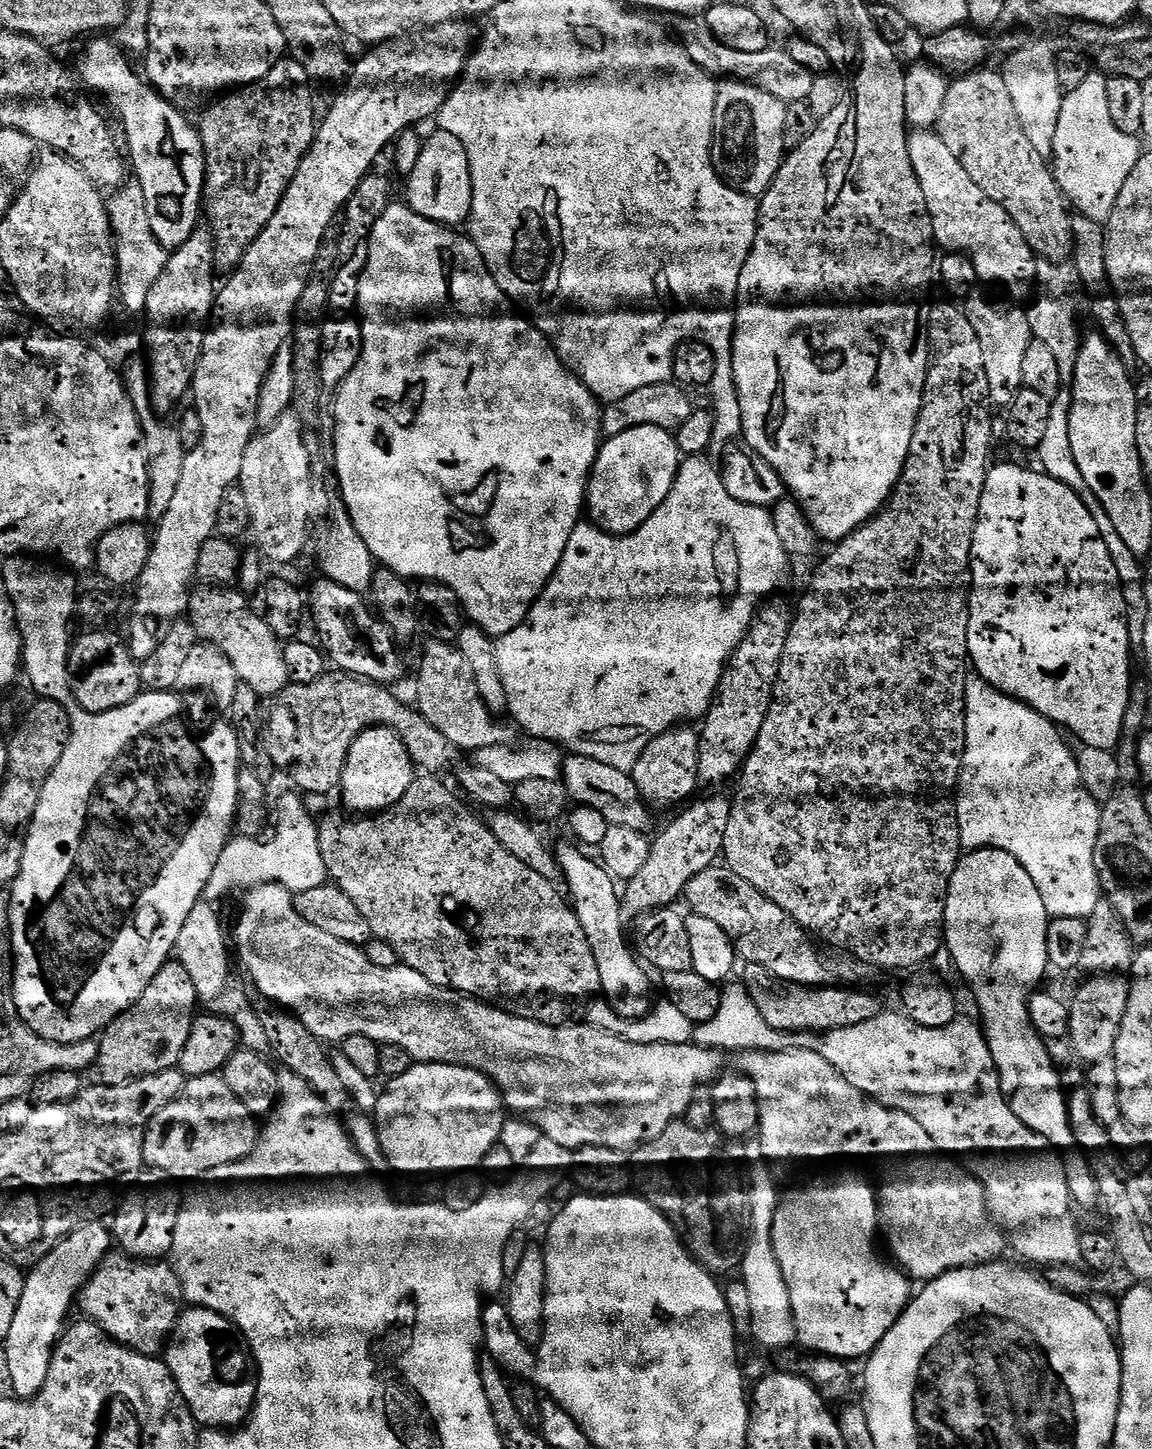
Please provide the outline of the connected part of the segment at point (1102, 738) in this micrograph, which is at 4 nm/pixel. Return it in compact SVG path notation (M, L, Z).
M993 463L988 469L980 503L980 517L976 519L976 529L972 535L968 593L968 658L974 672L990 687L997 688L1006 696L1012 696L1016 701L1028 704L1065 733L1073 732L1081 740L1079 743L1083 747L1113 751L1115 744L1124 736L1124 719L1128 702L1132 699L1132 648L1134 642L1128 633L1124 587L1120 584L1118 570L1110 558L1110 550L1098 530L1098 522L1094 522L1094 514L1088 509L1085 497L1043 471L1031 472L1030 469L1019 468L1016 464Z

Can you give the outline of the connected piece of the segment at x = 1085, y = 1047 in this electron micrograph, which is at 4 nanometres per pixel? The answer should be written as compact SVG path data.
M1096 974L1081 986L1076 997L1070 1000L1068 1013L1067 1039L1072 1040L1072 1048L1091 1066L1112 1059L1112 1051L1116 1048L1116 1039L1122 1018L1126 1014L1129 981L1120 974Z

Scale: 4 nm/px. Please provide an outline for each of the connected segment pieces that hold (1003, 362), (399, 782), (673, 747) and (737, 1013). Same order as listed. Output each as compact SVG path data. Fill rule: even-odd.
M980 294L967 297L963 310L970 318L970 326L974 326L978 342L982 346L991 403L1007 406L1012 403L1023 385L1022 360L1034 339L1027 311L1003 312L1002 309L995 308L990 301L983 300Z
M368 728L352 743L344 757L344 772L340 776L338 792L344 795L343 807L349 813L375 814L393 808L406 790L410 790L417 775L418 769L406 750L404 740L393 728Z
M677 726L666 734L654 738L654 742L646 746L646 750L640 755L630 773L645 804L656 810L668 808L671 804L683 805L693 795L691 792L698 788L696 775L699 753L700 733L695 727Z
M728 982L723 985L718 1002L718 1014L714 1014L714 1018L710 1018L710 1022L705 1024L693 1025L687 1017L684 1017L682 1010L667 1000L662 1000L661 1003L659 1001L653 1005L647 1016L636 1020L621 1018L607 1001L604 1003L604 1008L596 1008L590 1004L589 1010L596 1010L596 1020L600 1020L600 1029L606 1029L607 1032L613 1032L636 1043L684 1045L691 1043L694 1038L695 1043L699 1044L701 1048L717 1050L729 1050L728 1048L775 1049L781 1043L781 1041L779 1042L782 1040L781 1033L774 1031L762 1018L762 1014L758 1014L758 1006L754 1006L743 983L732 983ZM693 1032L696 1032L696 1036L692 1036Z

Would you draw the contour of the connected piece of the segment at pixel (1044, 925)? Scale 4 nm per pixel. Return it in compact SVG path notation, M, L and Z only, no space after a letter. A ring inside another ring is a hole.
M979 848L961 855L954 874L950 878L946 910L944 911L944 943L946 952L952 955L962 979L968 983L976 1008L980 1011L984 1041L988 1044L994 1058L996 1073L1000 1079L1000 1092L1021 1122L1034 1130L1053 1149L1070 1148L1072 1152L1063 1153L1066 1186L1072 1195L1072 1203L1077 1209L1097 1207L1100 1191L1092 1170L1092 1160L1076 1148L1076 1139L1068 1121L1068 1102L1066 1092L1060 1089L1060 1076L1052 1065L1049 1045L1038 1035L1028 1013L1030 997L1037 991L1040 979L1050 972L1047 958L1047 930L1050 917L1043 905L1042 896L1017 858L1003 849Z

